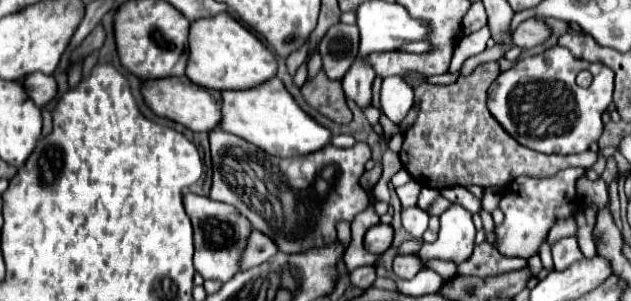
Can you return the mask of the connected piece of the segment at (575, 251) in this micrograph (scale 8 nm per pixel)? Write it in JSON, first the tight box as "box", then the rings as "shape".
{"box":[552,235,584,271],"shape":[[[572,235],[572,237],[564,237],[564,239],[560,239],[558,243],[554,243],[554,247],[552,247],[552,257],[554,257],[554,269],[556,269],[556,271],[564,271],[564,269],[568,269],[570,265],[578,263],[584,255],[582,255],[582,251],[580,251],[580,247],[578,247],[576,237]]]}

